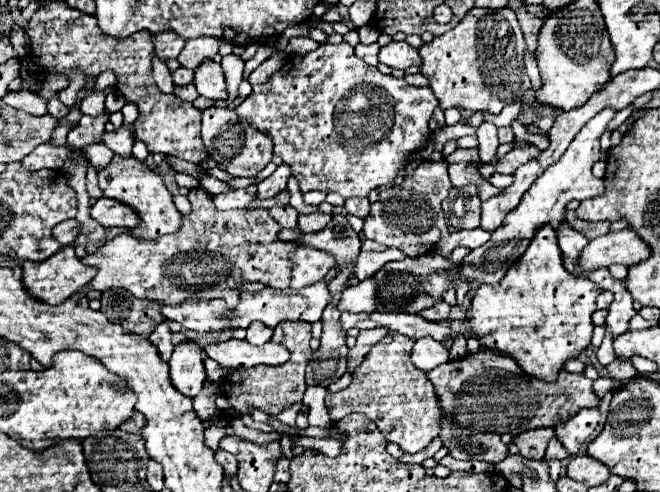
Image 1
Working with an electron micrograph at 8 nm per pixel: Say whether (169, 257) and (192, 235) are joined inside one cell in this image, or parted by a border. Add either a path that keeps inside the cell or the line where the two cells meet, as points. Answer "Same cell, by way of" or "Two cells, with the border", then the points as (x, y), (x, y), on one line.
Same cell, by way of (172, 248)

